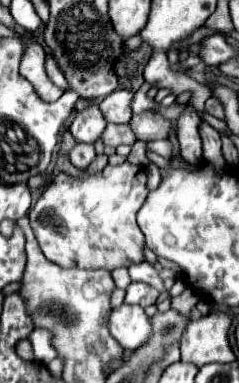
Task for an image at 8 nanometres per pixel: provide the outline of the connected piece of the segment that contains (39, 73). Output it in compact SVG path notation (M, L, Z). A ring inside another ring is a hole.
M23 32L17 36L25 42L25 52L21 58L21 76L33 84L35 92L43 100L47 100L47 102L59 100L63 90L57 88L45 72L45 50L43 50L43 46L37 42L37 38L31 32Z

